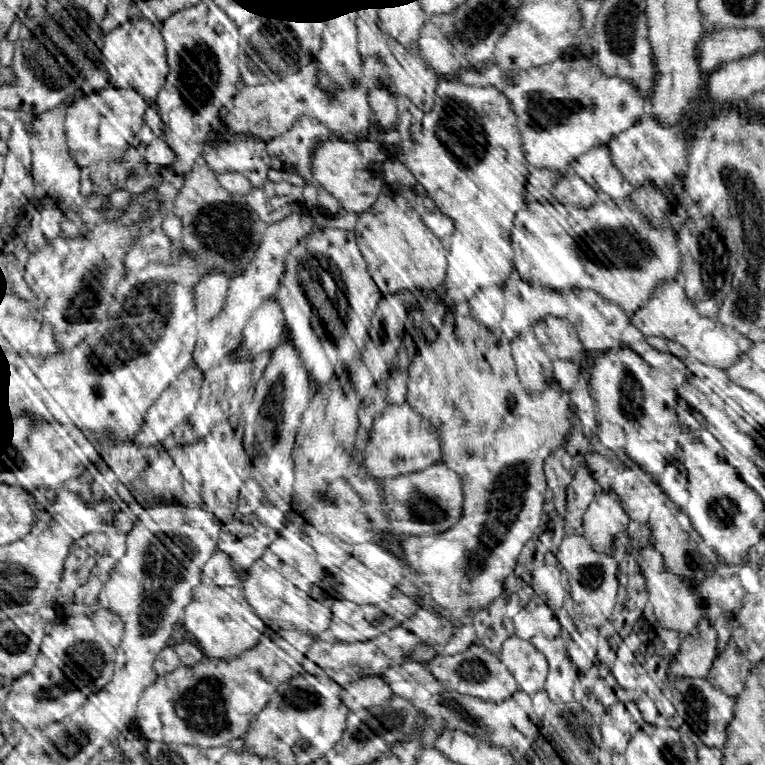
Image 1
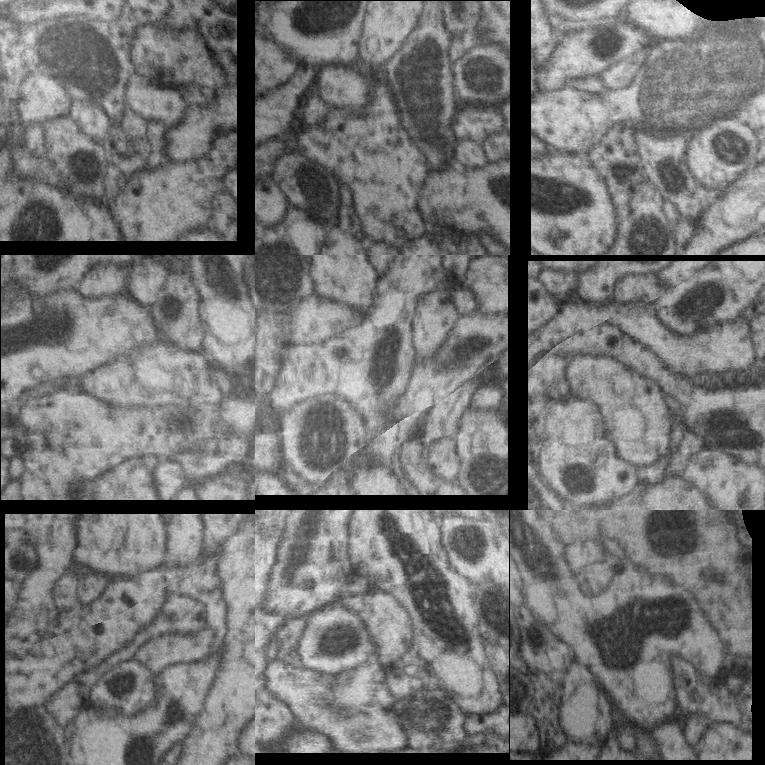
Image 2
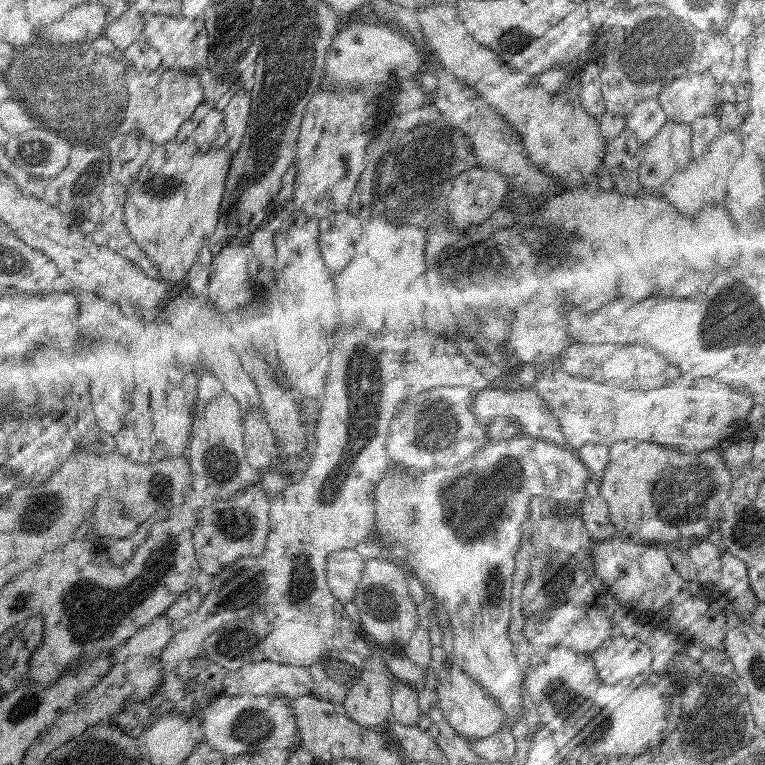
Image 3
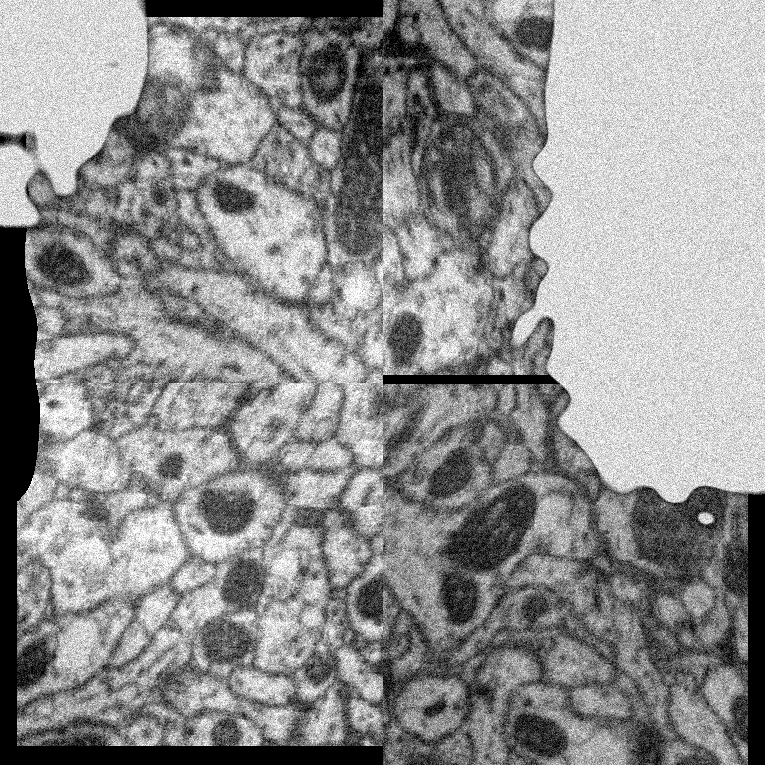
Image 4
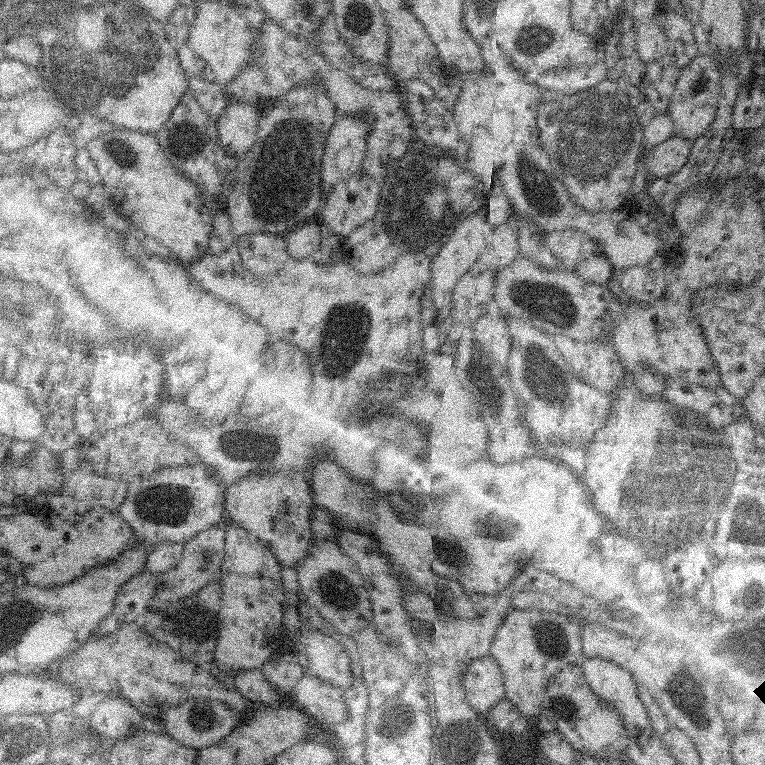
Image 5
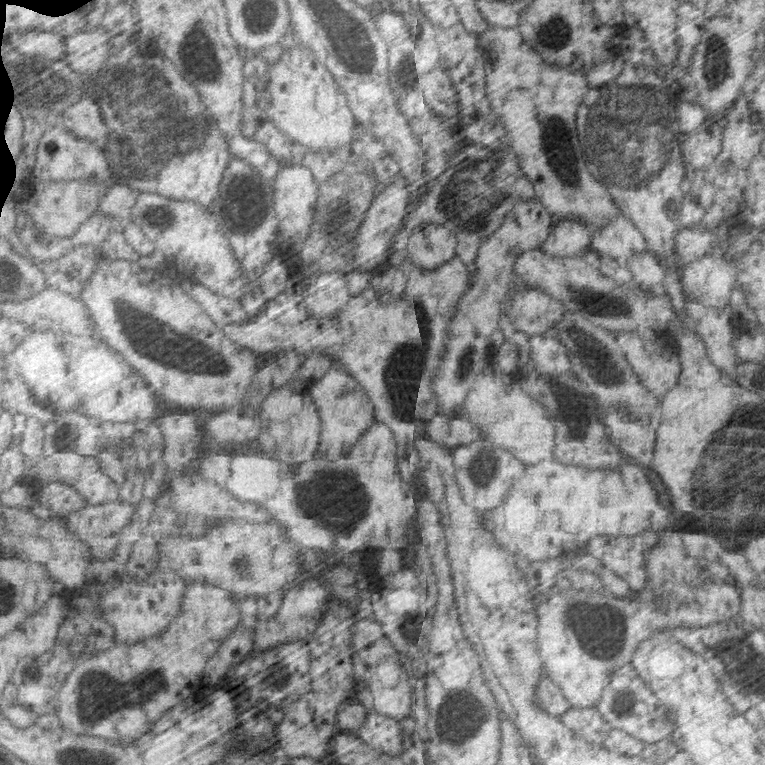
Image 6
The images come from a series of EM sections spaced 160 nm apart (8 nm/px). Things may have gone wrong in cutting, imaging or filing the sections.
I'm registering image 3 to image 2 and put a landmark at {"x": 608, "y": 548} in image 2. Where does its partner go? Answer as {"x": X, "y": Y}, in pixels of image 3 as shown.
{"x": 107, "y": 525}

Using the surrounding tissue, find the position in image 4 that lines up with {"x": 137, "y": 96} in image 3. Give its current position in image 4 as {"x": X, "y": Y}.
{"x": 206, "y": 96}

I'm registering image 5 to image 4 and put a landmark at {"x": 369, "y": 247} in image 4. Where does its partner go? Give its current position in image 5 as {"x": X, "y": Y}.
{"x": 276, "y": 222}

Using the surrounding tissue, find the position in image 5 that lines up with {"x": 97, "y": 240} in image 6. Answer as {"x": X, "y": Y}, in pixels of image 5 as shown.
{"x": 38, "y": 167}

